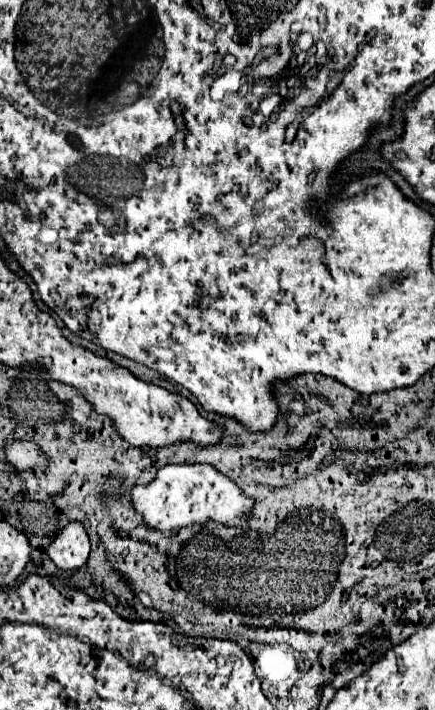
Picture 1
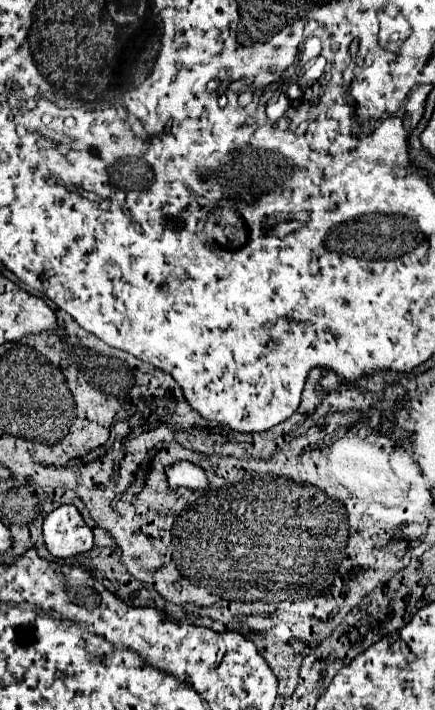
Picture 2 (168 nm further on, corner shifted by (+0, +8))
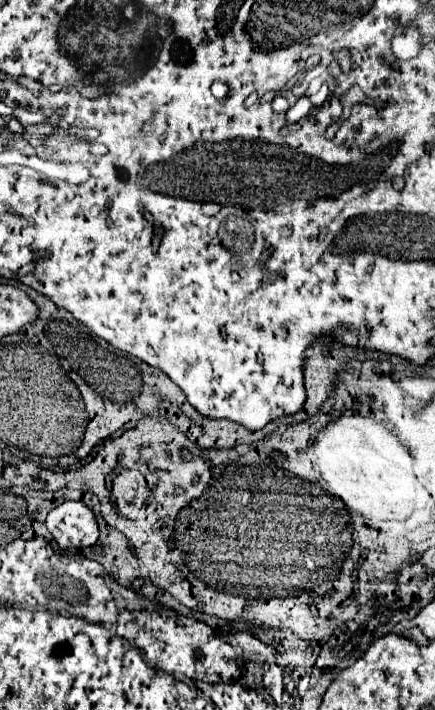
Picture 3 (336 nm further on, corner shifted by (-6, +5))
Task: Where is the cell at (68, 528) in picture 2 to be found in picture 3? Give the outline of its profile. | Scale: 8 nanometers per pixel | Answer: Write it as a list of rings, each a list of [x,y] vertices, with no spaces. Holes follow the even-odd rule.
[[[64,502],[48,512],[46,526],[62,550],[94,546],[98,522],[94,512],[82,502]]]

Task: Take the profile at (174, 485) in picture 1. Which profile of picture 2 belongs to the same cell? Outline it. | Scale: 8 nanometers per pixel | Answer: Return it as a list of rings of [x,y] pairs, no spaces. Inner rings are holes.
[[[176,461],[166,467],[168,487],[170,489],[206,489],[210,485],[210,479],[206,477],[206,471],[200,465],[194,465],[190,461]]]

